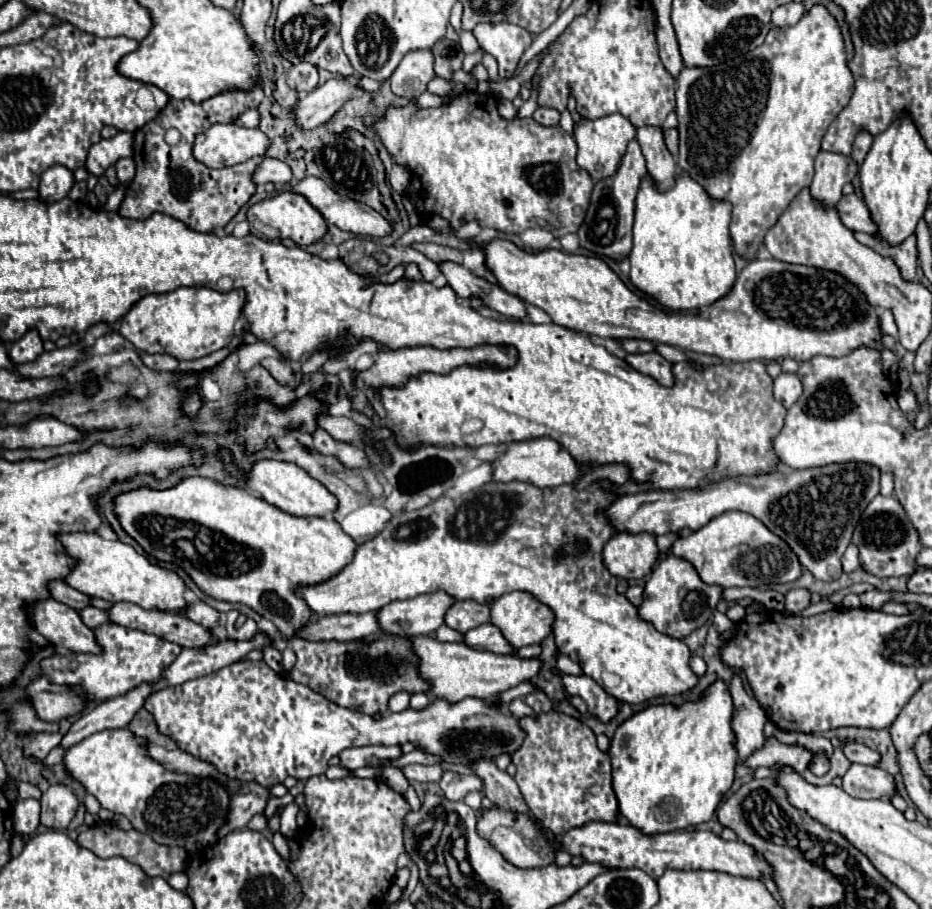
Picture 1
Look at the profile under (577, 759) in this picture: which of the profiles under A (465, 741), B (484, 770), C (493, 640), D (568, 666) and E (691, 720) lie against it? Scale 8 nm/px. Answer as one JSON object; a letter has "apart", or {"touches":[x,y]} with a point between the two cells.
{"A":{"touches":[524,736]},"B":{"touches":[521,794]},"C":"apart","D":"apart","E":{"touches":[612,784]}}

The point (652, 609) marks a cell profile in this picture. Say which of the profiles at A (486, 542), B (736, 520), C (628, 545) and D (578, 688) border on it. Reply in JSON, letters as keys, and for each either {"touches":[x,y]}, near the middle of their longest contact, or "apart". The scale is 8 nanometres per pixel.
{"A":{"touches":[655,627]},"B":{"touches":[696,570]},"C":{"touches":[654,564]},"D":"apart"}

